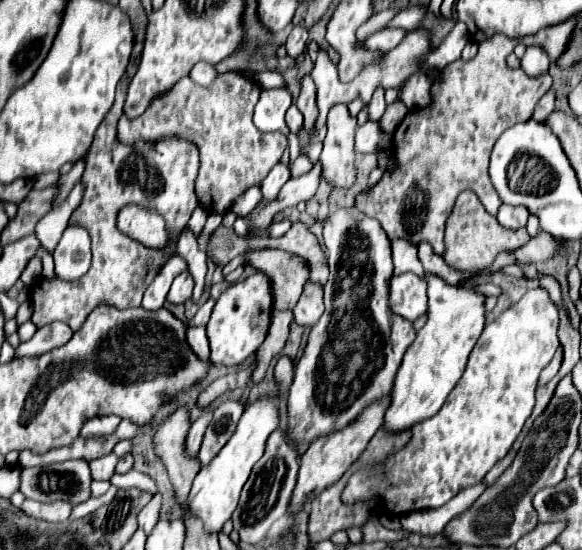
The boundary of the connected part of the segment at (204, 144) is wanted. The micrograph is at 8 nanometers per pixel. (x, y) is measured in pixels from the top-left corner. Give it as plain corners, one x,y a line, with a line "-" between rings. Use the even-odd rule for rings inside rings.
242,72
218,74
208,88
190,82
190,78
182,78
166,96
156,98
150,110
138,120
122,116
118,122
118,140
122,144
134,144
138,140
154,142
164,136
180,136
194,142
200,150
200,172
194,188
200,206
206,208
208,214
226,214
240,194
266,178
288,148
284,134
260,132
252,126
252,108
260,92
260,86
244,78

